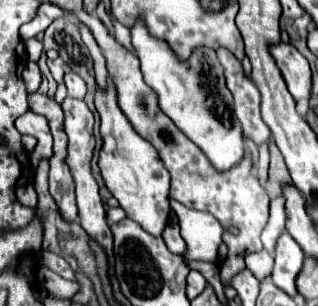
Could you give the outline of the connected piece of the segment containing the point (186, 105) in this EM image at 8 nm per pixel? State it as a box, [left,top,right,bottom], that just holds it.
[132,23,246,171]

